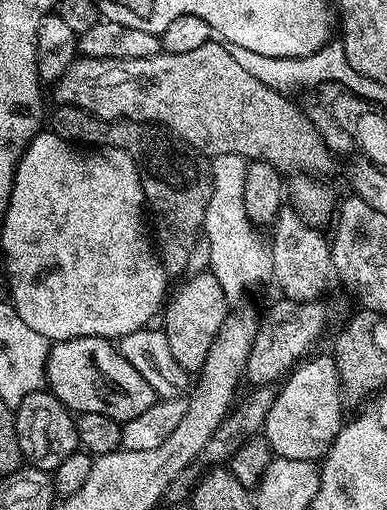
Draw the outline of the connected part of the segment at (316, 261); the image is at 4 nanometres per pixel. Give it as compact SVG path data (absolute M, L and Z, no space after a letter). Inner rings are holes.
M286 205L281 208L276 218L276 226L274 231L274 239L269 240L270 249L272 251L272 269L274 270L273 282L278 283L278 287L282 290L281 294L292 301L304 301L312 303L323 298L322 294L330 287L330 278L335 278L334 258L330 252L331 240L321 235L317 226L306 222L305 218L293 206Z

